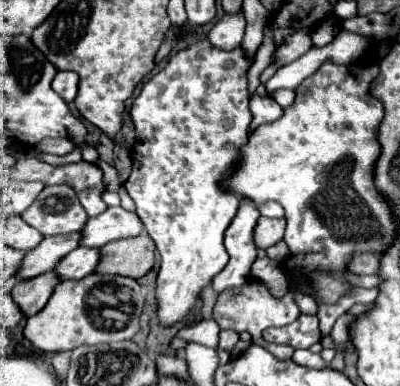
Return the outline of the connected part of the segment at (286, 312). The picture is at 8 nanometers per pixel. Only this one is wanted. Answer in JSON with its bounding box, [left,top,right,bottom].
[214,281,300,361]

